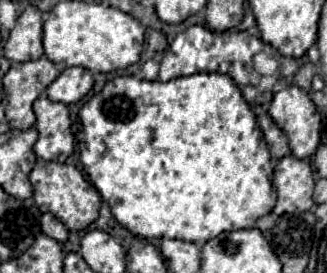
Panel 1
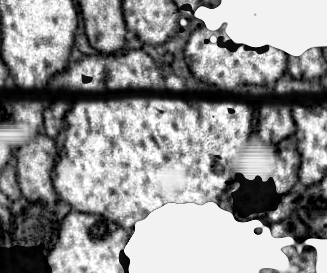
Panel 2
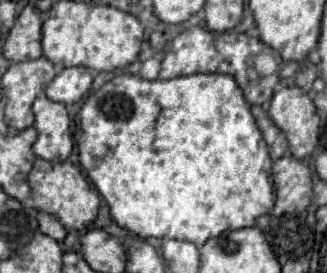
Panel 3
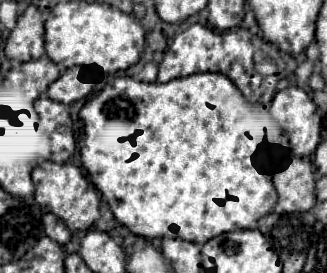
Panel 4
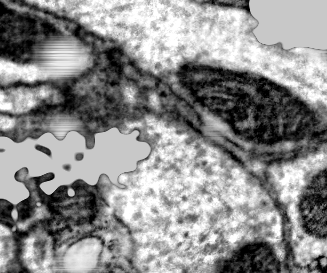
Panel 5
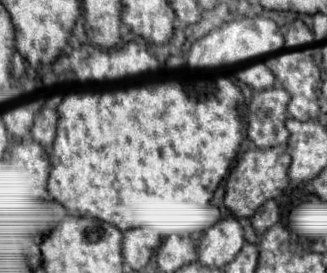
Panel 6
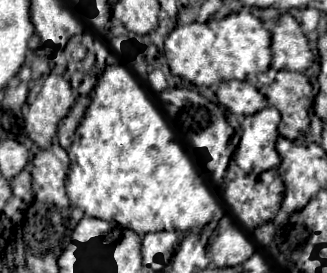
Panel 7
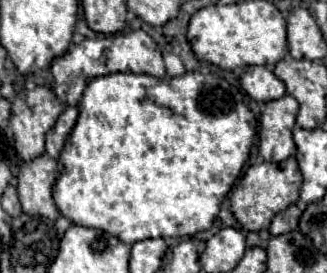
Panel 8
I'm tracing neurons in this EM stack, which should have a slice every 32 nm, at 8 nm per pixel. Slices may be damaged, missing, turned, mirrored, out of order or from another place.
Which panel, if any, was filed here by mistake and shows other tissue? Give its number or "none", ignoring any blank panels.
5

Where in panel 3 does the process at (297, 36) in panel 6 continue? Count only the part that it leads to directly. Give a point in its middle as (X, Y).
(23, 43)

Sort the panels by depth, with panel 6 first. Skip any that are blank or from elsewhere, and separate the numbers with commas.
6, 4, 1, 3, 7, 2, 8

